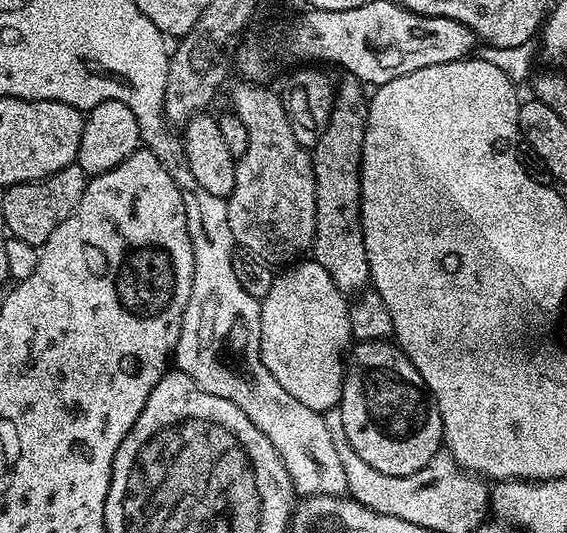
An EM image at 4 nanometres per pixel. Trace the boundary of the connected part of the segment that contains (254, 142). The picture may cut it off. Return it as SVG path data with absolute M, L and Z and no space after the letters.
M243 81L242 86L238 86L230 94L230 102L234 105L233 113L244 124L244 128L248 128L248 152L243 158L237 159L236 165L238 171L236 172L236 186L233 192L227 198L227 206L229 208L229 226L232 228L232 236L235 243L241 248L249 251L254 257L260 259L266 265L279 266L287 265L296 259L299 259L306 251L306 253L313 247L316 228L316 184L314 183L314 159L311 151L307 147L302 146L292 132L292 124L286 115L286 109L282 103L281 97L277 93L266 90L265 85L255 84L252 82Z

